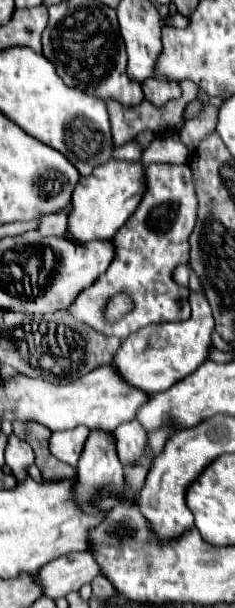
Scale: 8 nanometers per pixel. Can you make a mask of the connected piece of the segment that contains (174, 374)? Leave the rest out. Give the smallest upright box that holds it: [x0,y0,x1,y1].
[114,294,214,394]

